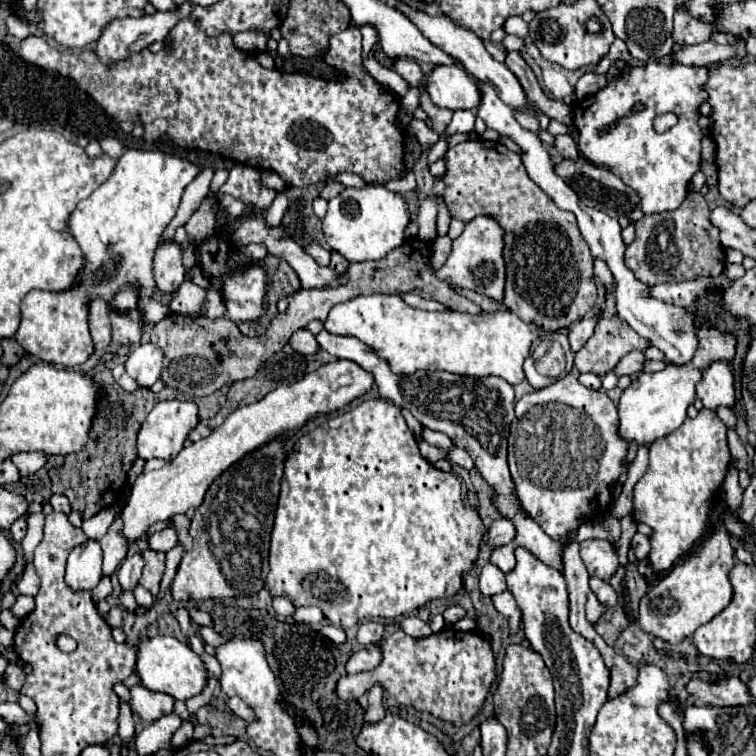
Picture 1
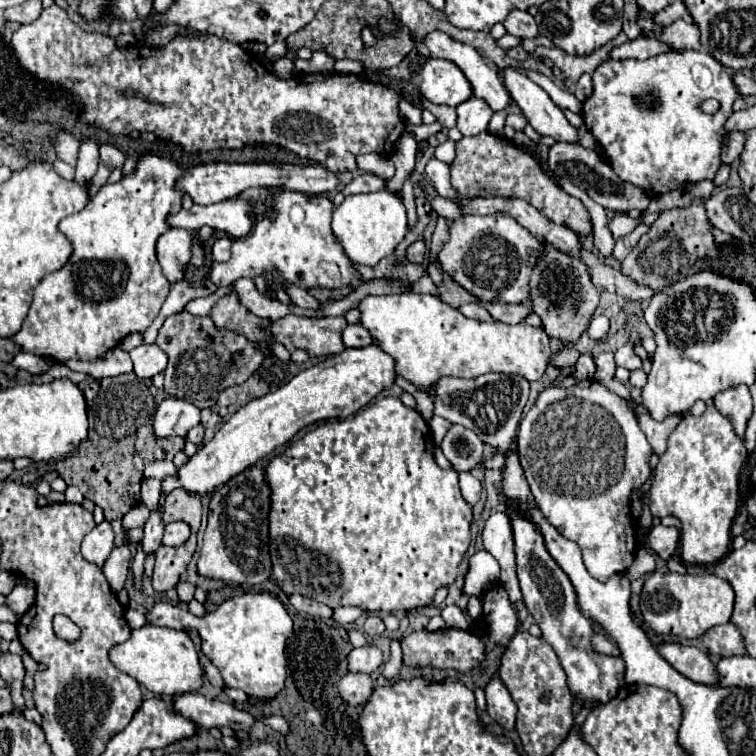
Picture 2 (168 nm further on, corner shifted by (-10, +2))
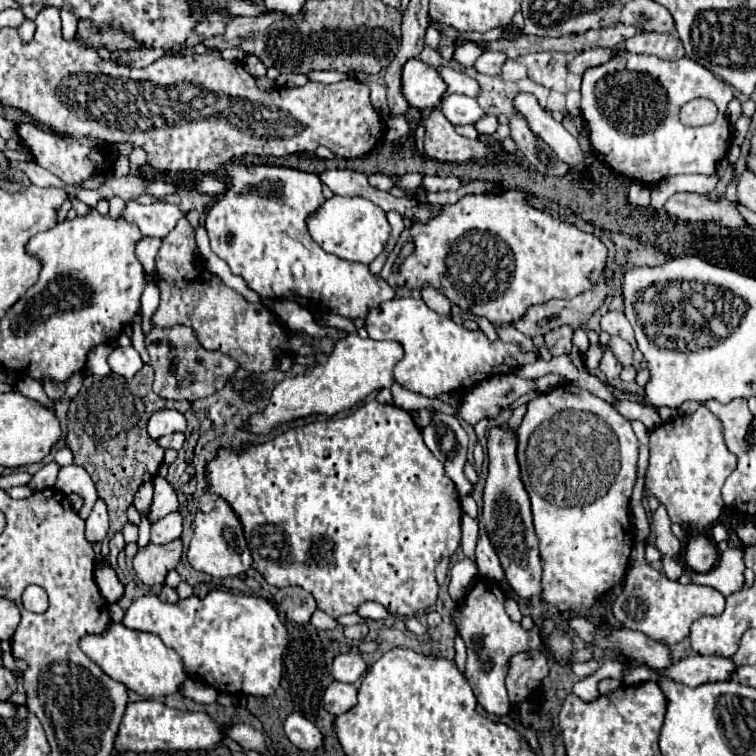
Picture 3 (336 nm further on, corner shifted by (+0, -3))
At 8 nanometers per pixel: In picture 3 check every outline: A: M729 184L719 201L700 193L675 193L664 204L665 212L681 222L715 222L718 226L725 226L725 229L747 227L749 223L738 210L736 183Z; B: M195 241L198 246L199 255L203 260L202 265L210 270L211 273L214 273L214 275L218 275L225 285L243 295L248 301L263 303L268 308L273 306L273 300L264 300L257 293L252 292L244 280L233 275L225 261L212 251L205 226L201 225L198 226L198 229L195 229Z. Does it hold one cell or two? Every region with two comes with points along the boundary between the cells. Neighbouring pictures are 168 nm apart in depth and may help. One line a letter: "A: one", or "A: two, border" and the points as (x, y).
A: one
B: one

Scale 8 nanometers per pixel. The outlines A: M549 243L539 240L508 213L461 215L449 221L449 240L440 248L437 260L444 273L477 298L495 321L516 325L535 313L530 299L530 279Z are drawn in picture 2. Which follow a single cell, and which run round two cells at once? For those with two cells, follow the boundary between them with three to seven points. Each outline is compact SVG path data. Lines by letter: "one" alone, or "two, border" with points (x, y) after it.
A: two, border (478, 301), (503, 302), (527, 302)

